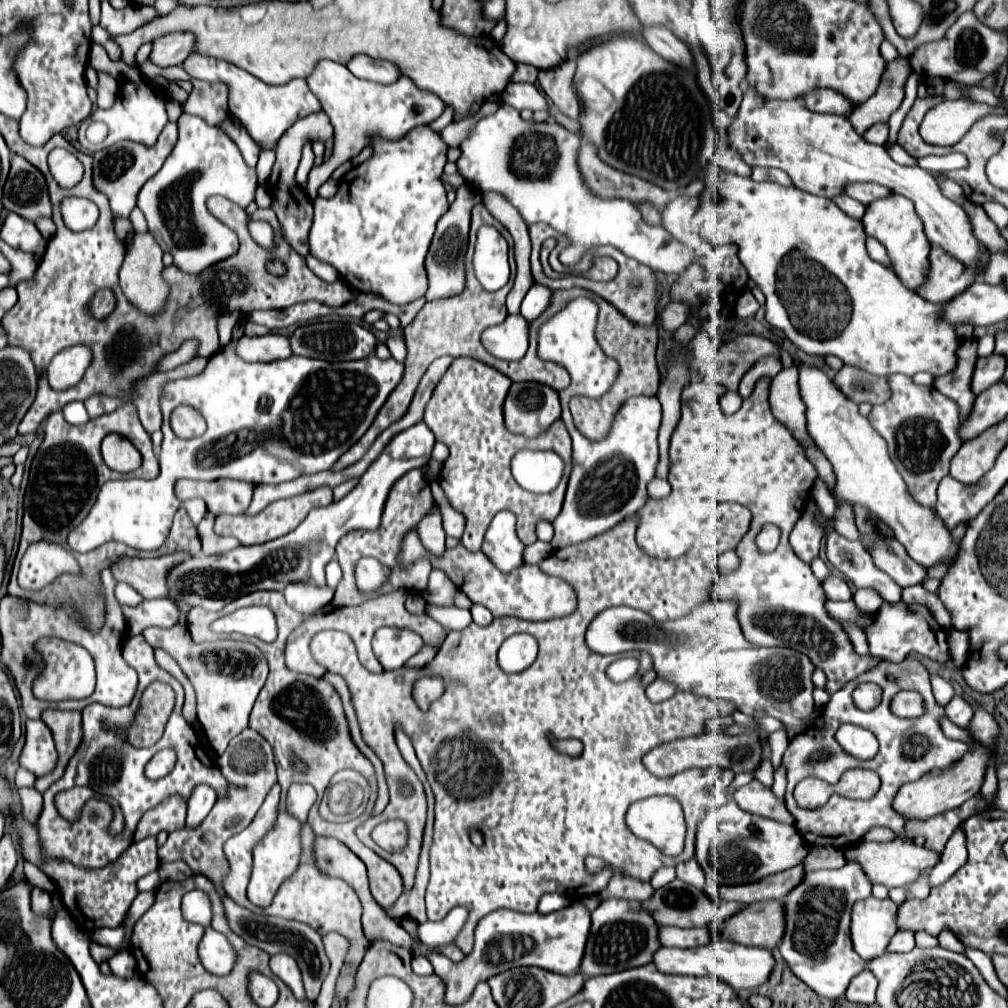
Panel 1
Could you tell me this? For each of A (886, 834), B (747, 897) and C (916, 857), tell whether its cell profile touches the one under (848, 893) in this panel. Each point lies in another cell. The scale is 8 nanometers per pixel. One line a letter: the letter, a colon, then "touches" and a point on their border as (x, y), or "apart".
A: apart
B: touches (795, 887)
C: touches (862, 869)

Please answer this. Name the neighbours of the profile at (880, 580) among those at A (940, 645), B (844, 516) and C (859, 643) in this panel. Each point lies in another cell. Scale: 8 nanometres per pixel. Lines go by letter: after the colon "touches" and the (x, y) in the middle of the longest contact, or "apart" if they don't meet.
A: touches (893, 603)
B: touches (844, 536)
C: apart

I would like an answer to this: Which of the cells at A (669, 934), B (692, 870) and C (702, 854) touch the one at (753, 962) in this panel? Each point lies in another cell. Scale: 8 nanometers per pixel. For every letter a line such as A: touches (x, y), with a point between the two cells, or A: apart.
A: touches (689, 947)
B: apart
C: apart

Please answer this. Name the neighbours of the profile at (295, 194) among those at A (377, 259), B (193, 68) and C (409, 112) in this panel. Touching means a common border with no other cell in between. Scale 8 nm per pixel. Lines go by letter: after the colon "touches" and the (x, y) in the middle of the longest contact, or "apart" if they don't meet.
A: touches (311, 227)
B: touches (283, 133)
C: touches (331, 123)

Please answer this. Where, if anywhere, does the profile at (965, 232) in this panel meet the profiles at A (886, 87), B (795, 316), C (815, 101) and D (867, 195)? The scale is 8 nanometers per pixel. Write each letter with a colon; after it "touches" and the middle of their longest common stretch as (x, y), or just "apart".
A: touches (853, 127)
B: touches (812, 193)
C: touches (821, 112)
D: touches (867, 181)

